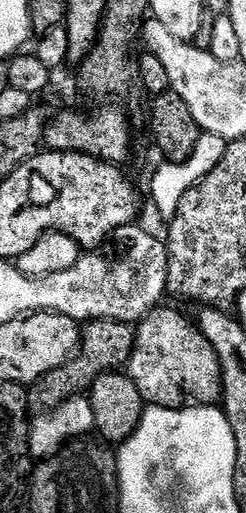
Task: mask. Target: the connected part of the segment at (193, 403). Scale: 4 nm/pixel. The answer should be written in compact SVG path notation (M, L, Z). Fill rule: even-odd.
M156 306L138 322L135 348L125 369L148 405L161 408L211 406L223 390L219 359L205 334L175 308Z

